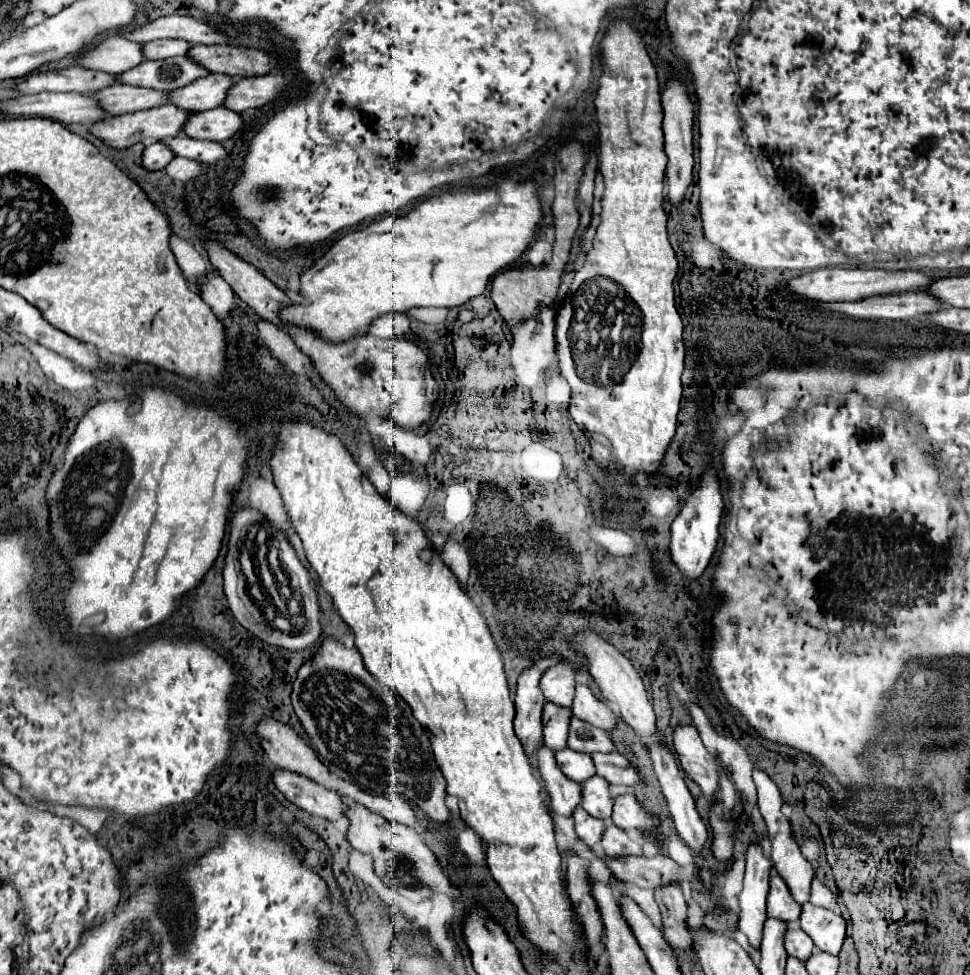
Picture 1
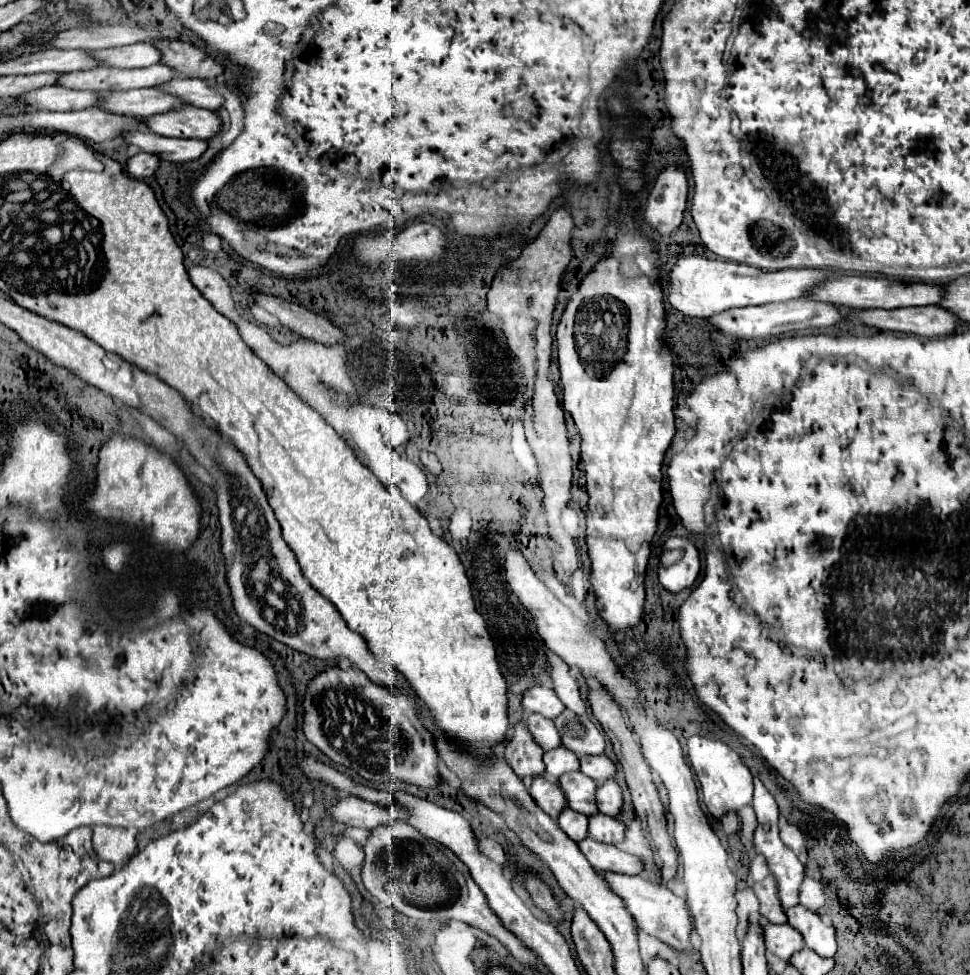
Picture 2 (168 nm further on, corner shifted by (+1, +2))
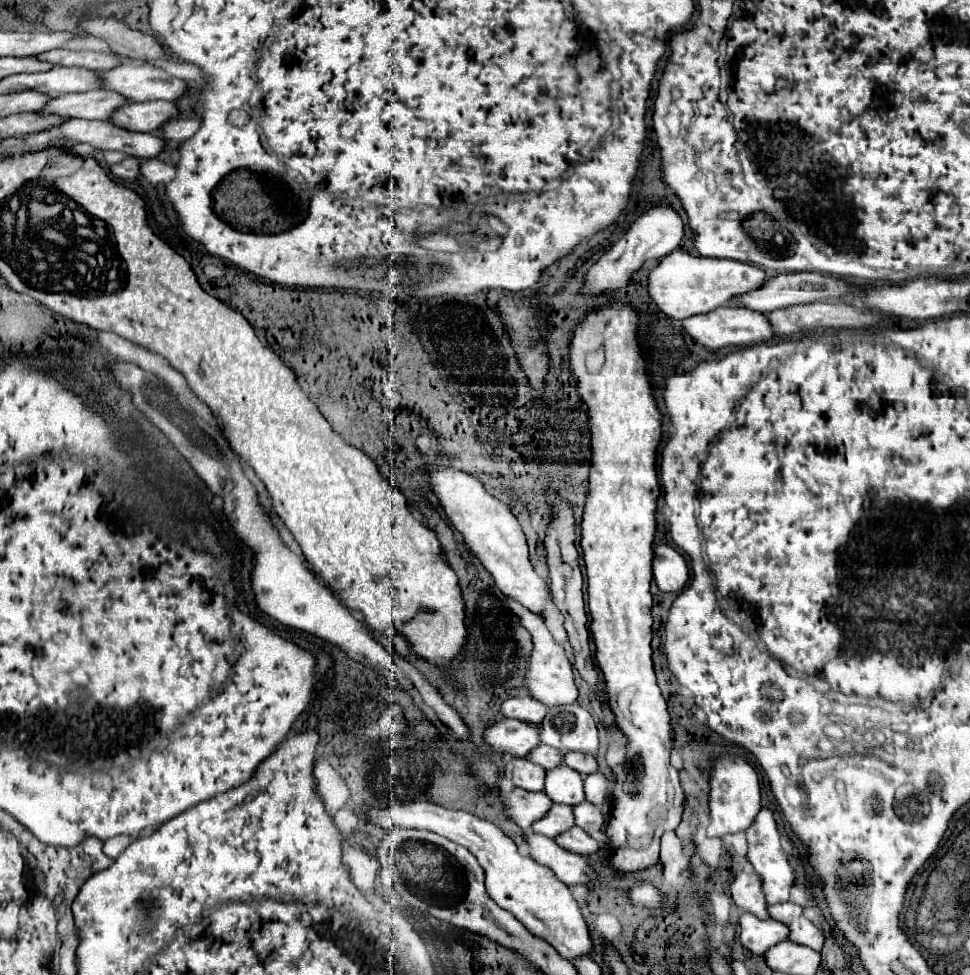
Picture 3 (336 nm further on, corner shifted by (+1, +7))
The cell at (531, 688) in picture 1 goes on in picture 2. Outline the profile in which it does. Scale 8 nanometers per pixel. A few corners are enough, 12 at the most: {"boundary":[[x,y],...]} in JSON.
{"boundary":[[516,725],[506,745],[506,763],[520,779],[534,779],[546,771],[534,739]]}

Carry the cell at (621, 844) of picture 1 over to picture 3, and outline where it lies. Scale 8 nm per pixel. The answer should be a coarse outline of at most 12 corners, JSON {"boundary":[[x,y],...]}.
{"boundary":[[586,800],[574,806],[576,826],[598,832],[604,826],[600,808]]}

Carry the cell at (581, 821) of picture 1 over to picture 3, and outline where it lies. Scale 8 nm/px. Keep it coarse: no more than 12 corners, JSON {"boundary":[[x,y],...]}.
{"boundary":[[552,804],[532,824],[536,834],[556,838],[574,826],[572,806]]}

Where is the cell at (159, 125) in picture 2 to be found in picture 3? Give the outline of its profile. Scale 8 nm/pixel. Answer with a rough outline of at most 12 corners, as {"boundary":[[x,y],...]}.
{"boundary":[[166,100],[130,102],[112,122],[134,132],[158,132],[178,106]]}

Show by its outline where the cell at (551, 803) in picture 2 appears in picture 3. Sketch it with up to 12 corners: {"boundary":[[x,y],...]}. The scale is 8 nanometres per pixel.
{"boundary":[[514,788],[508,816],[530,828],[550,806],[544,792]]}

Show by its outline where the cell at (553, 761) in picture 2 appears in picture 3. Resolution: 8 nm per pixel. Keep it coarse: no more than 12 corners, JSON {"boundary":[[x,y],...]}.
{"boundary":[[540,744],[530,752],[532,762],[546,770],[564,764],[564,754],[558,748]]}

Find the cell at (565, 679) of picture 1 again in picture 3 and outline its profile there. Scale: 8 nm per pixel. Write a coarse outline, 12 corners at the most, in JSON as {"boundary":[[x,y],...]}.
{"boundary":[[532,696],[510,698],[502,704],[506,718],[540,724],[546,704]]}

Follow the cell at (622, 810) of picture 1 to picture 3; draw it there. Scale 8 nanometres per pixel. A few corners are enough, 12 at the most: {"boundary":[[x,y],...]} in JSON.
{"boundary":[[602,772],[584,778],[588,802],[602,806],[608,780]]}

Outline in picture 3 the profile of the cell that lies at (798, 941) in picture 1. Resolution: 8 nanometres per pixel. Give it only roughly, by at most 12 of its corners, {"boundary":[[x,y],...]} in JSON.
{"boundary":[[740,916],[740,942],[764,954],[788,940],[790,928],[774,918]]}

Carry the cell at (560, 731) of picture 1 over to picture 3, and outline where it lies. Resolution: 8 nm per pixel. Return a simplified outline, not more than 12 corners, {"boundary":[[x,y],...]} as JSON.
{"boundary":[[502,718],[484,732],[498,752],[526,756],[540,726]]}

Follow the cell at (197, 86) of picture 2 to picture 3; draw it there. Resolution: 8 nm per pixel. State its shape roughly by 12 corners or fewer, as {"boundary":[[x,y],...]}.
{"boundary":[[152,64],[102,72],[104,88],[130,102],[176,102],[184,80]]}

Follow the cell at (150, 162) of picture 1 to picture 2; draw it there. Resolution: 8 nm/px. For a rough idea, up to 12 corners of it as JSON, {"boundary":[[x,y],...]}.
{"boundary":[[150,153],[128,159],[128,175],[146,179],[154,175],[160,159]]}

